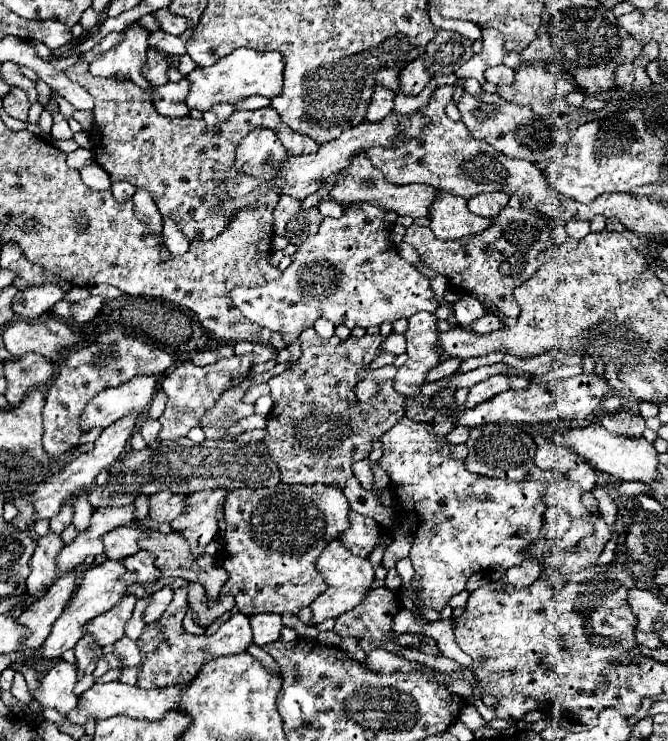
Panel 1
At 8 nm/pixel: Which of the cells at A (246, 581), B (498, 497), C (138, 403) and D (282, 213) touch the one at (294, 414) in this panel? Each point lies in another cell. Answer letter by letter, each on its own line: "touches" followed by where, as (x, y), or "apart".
A: touches (311, 484)
B: touches (392, 426)
C: apart
D: apart

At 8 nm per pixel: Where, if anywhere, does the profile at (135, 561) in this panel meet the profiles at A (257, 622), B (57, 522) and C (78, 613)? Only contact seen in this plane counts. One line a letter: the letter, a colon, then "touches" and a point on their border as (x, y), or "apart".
A: apart
B: apart
C: touches (124, 573)

